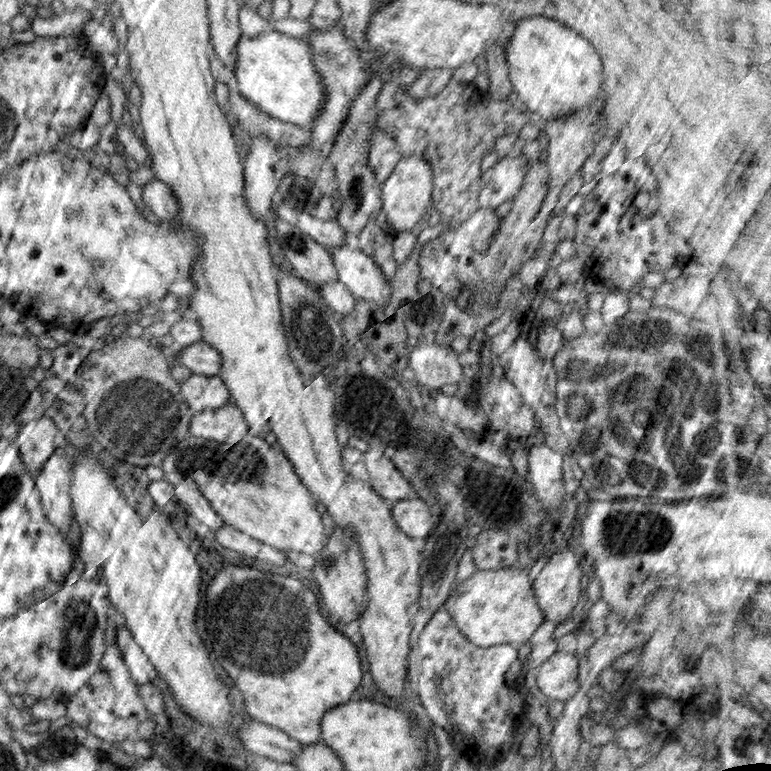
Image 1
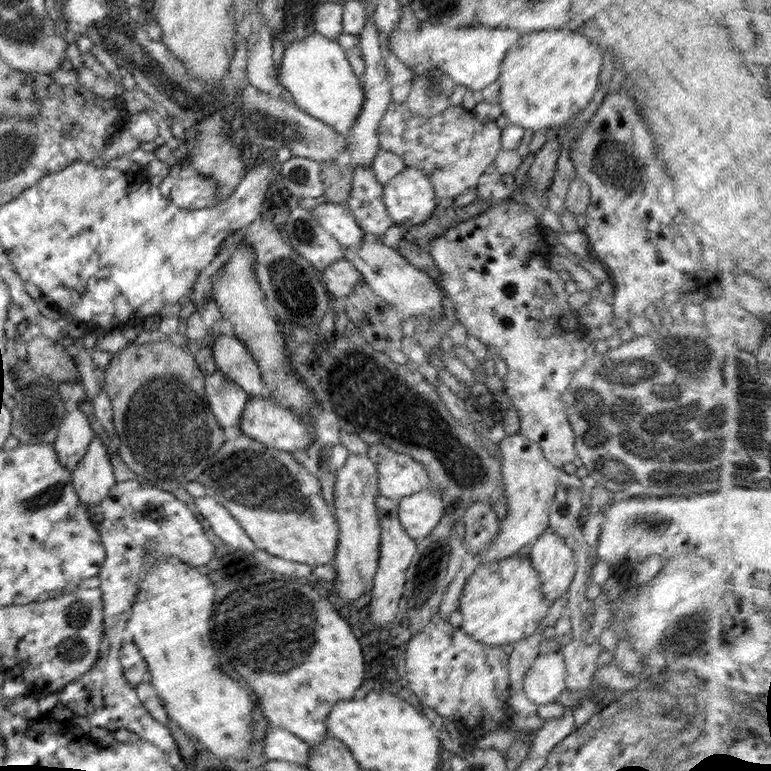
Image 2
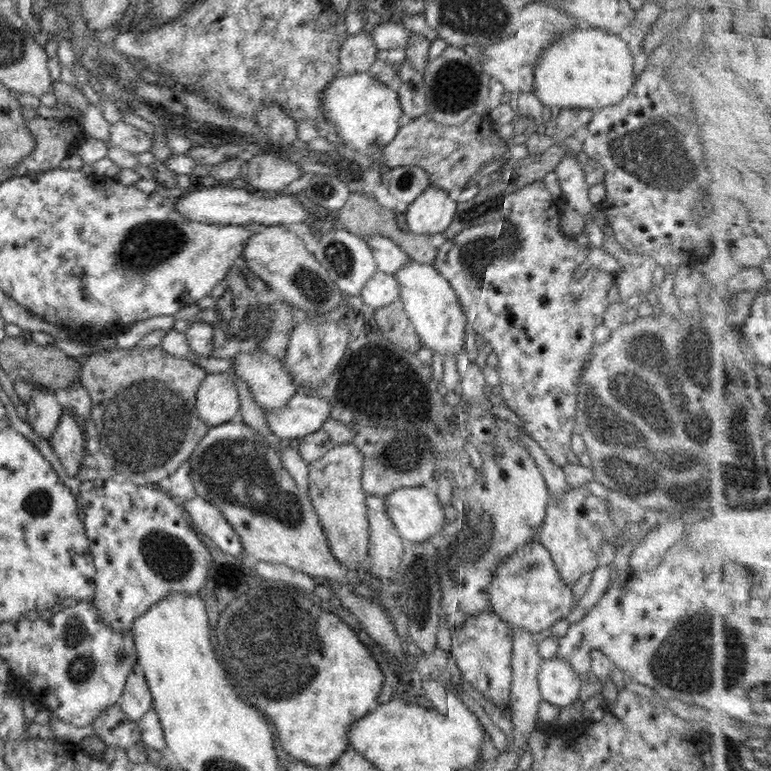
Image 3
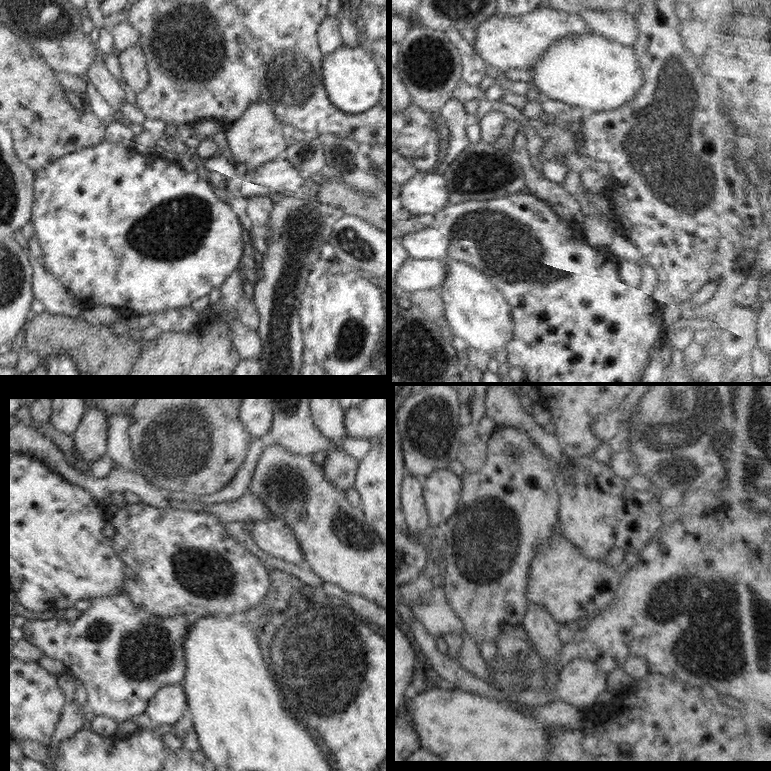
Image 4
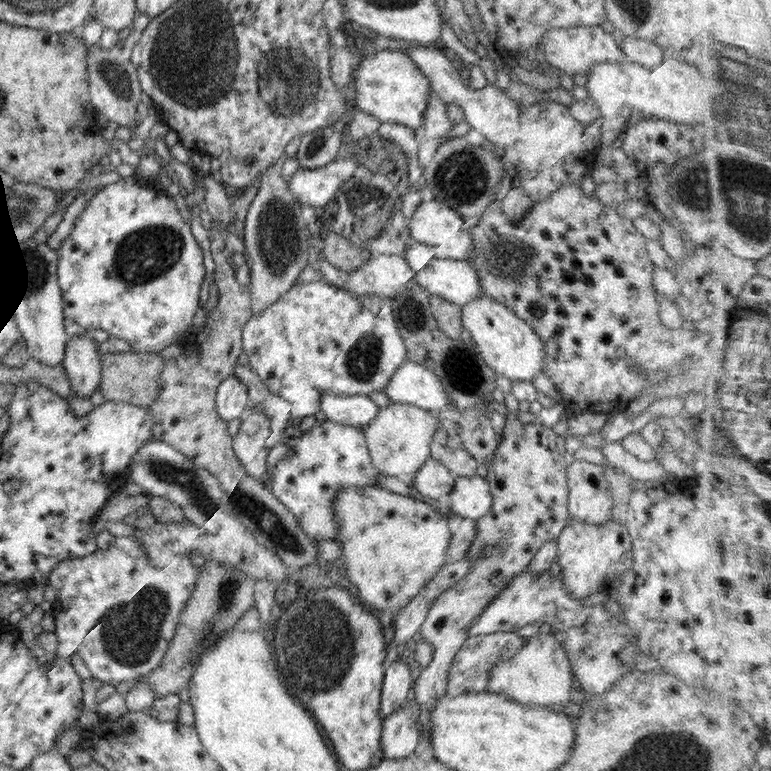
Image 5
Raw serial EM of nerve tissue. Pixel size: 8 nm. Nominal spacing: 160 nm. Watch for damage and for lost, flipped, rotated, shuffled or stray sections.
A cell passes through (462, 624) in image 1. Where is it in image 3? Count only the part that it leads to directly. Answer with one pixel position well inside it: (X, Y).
(531, 590)

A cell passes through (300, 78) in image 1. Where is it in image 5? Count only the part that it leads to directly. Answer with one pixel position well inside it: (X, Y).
(387, 84)

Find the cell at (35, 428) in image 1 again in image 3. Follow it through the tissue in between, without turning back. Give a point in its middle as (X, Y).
(44, 411)

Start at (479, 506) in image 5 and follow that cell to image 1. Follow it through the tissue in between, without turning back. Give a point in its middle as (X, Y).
(412, 514)

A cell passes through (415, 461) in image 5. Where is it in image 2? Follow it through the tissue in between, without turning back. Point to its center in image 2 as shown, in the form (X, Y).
(357, 561)

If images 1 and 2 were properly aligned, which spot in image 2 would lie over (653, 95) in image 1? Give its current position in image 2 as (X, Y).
(644, 72)

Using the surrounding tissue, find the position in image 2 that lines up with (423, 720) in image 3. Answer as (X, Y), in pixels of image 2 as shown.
(412, 709)

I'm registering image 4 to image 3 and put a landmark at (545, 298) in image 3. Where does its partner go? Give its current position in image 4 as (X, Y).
(574, 313)

